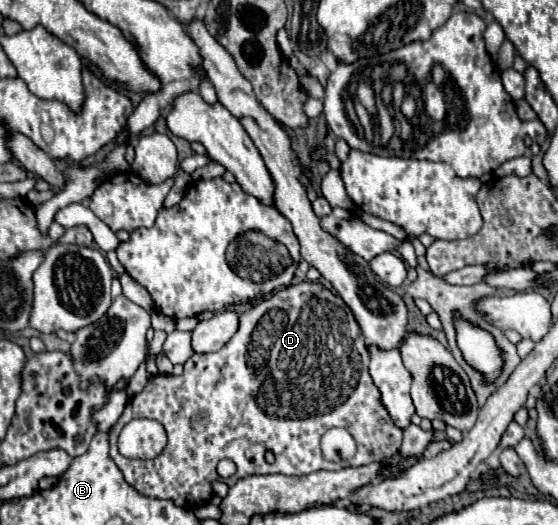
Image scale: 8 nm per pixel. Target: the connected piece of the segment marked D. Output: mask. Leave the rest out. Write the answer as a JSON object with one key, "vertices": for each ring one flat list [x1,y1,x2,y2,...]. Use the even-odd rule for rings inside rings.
{"vertices":[[300,282,278,290,272,298,262,300,250,310,240,314,240,328,224,348,210,354,194,354,180,376,156,374,150,376,140,394,130,398,118,422,110,428,110,456,118,464,124,480,142,496,172,500,180,508,196,508,210,502,214,496,212,482,222,480,216,472,216,464,222,458,230,458,236,464,236,474,224,480,228,486,236,480,254,474,288,474,302,476,316,470,342,470,348,466,364,466,390,458,400,450,402,430,392,424,388,410,380,404,380,390,374,386,368,374,370,354,364,344,364,336,354,320,354,314,344,300,320,282],[132,418,154,418,164,424,168,444,164,452,154,460,128,460,118,448,116,440,124,424],[340,426,346,428,356,444,358,452,352,460,328,462,320,450,320,438,326,430],[264,450,276,454,274,464,266,464]]}

